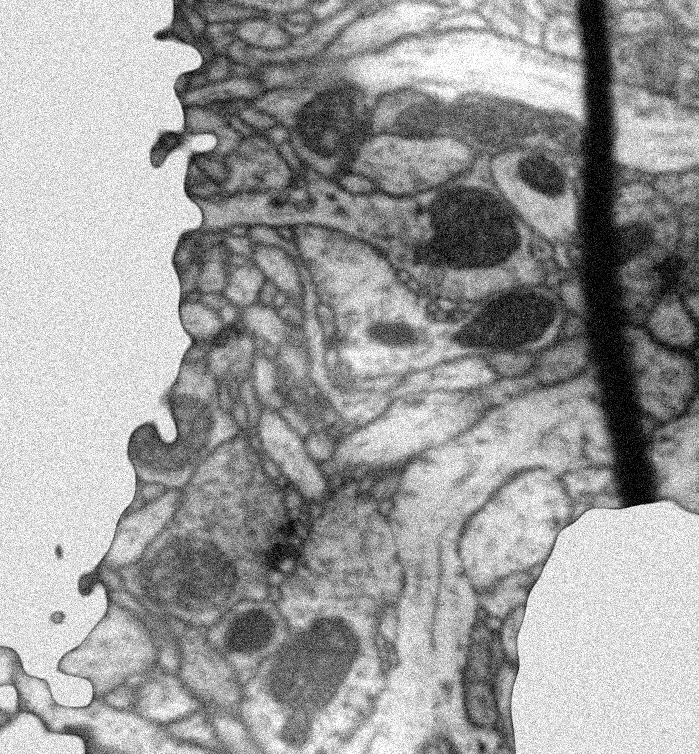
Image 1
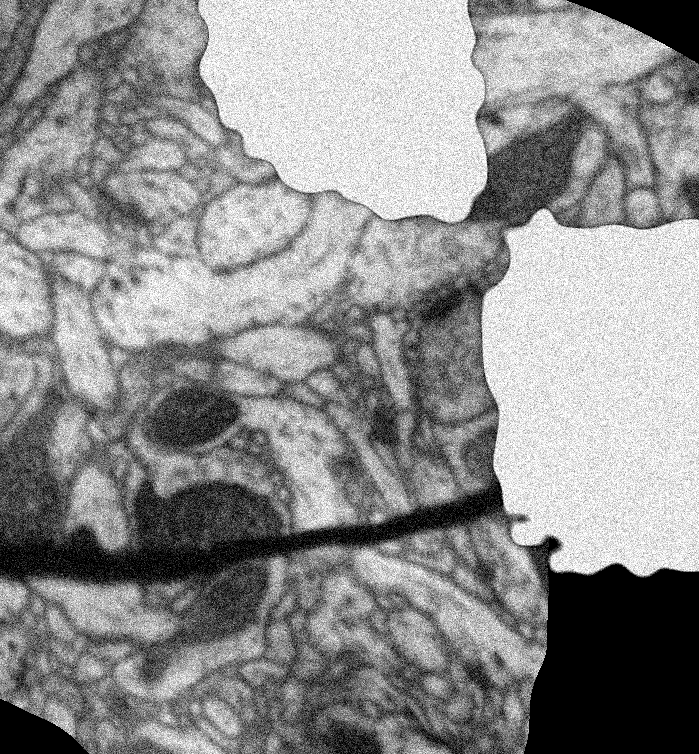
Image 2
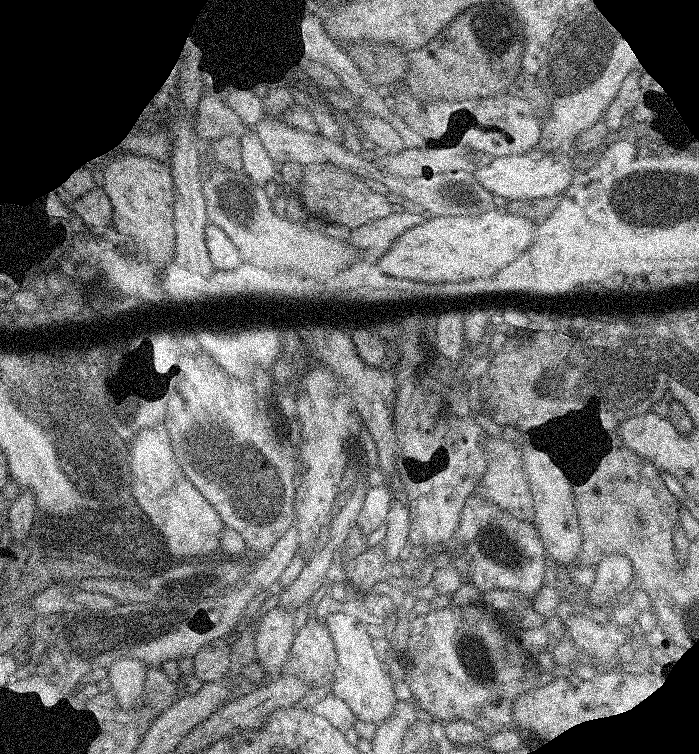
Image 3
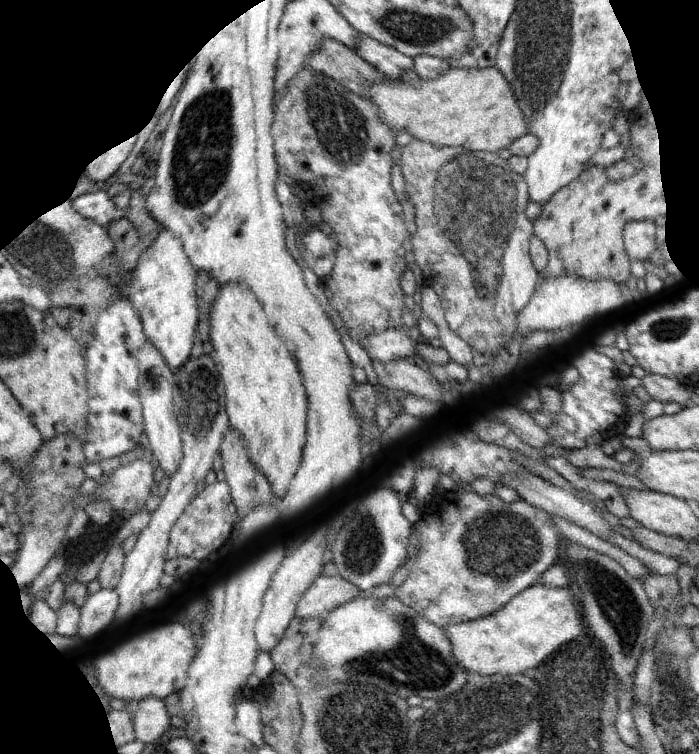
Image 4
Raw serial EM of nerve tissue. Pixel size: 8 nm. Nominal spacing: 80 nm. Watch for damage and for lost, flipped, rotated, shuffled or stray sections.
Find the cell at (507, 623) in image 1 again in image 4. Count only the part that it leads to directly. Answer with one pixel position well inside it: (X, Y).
(164, 281)

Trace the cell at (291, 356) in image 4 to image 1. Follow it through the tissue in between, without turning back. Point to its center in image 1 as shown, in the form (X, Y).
(527, 516)

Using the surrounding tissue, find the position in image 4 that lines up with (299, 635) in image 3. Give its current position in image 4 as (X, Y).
(678, 491)

